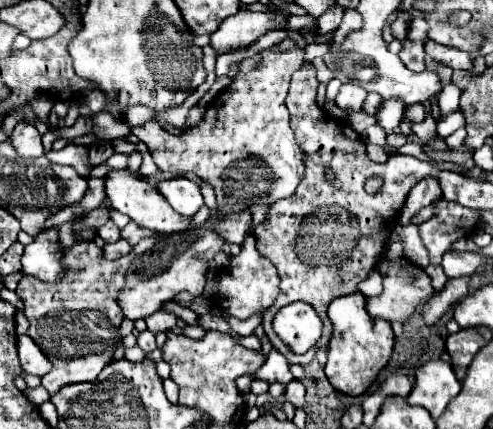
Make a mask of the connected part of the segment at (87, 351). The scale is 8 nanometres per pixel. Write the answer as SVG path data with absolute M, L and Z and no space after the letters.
M162 236L142 240L128 256L114 262L104 258L104 252L94 242L76 242L64 252L64 264L68 266L66 280L42 282L32 276L24 276L20 280L16 294L24 302L24 316L30 322L28 336L54 364L54 368L42 378L42 386L50 396L66 384L94 382L96 376L112 362L112 354L120 342L120 324L124 320L116 298L126 284L126 274L134 258L150 250L150 246L160 238Z

